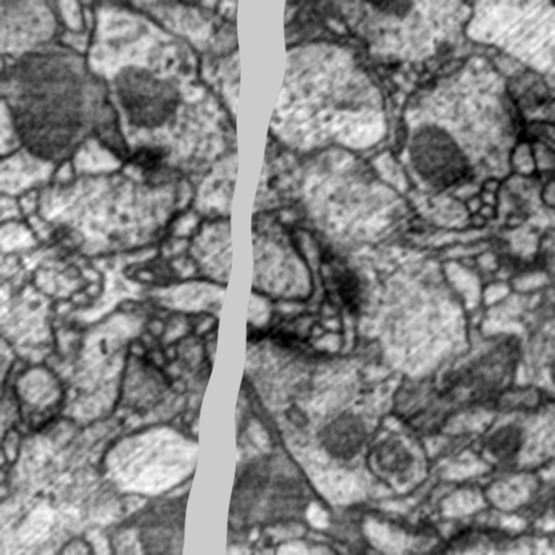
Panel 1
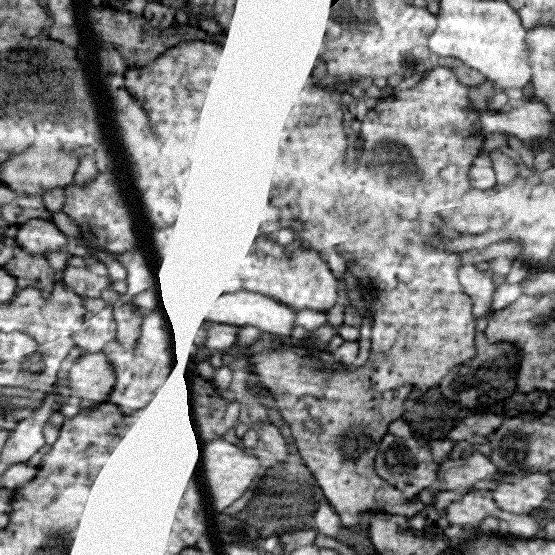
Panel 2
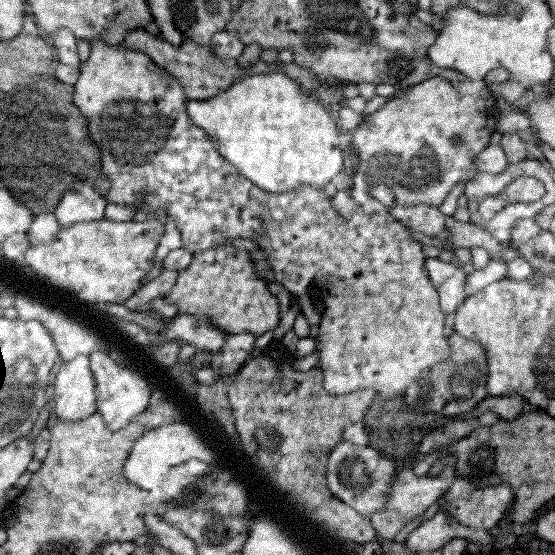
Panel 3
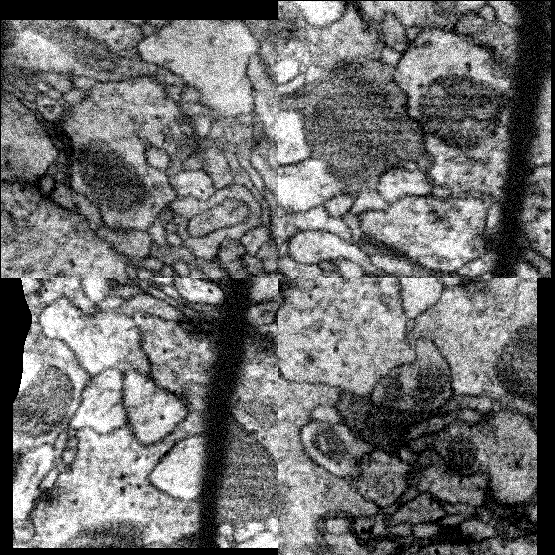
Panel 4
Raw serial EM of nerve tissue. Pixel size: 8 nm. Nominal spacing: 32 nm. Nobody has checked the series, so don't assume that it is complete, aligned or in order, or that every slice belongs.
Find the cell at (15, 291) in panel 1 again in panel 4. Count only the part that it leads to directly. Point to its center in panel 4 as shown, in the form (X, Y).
(105, 342)

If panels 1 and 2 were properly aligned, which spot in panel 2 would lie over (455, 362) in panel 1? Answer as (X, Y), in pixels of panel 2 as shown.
(462, 366)

